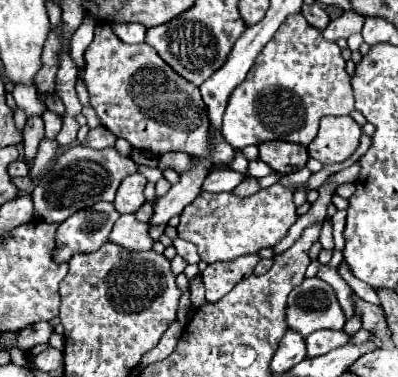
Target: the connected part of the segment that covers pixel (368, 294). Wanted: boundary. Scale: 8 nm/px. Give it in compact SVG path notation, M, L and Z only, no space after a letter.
M345 261L339 265L337 271L339 271L339 275L351 285L351 289L355 291L355 295L357 295L359 299L363 299L363 301L367 301L367 303L373 303L373 305L379 305L379 303L381 303L379 297L377 297L377 293L373 291L373 287L367 285L367 283L363 283L363 281L359 281L359 279L349 271L349 267L347 267Z

